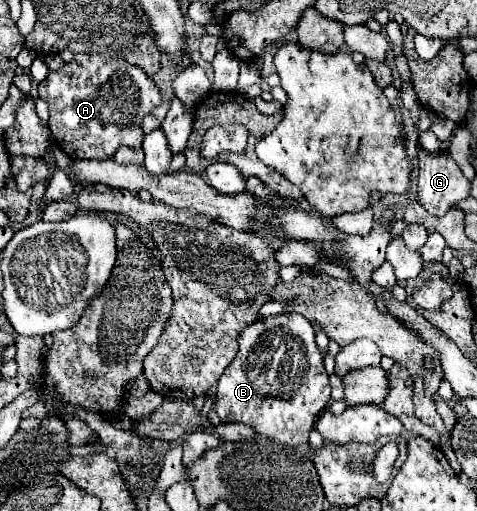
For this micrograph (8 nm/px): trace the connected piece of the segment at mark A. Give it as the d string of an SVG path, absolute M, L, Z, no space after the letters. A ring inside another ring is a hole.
M77 53L71 63L49 71L37 95L49 105L49 129L71 159L109 159L119 147L141 149L141 121L161 105L161 91L137 65L125 59Z

